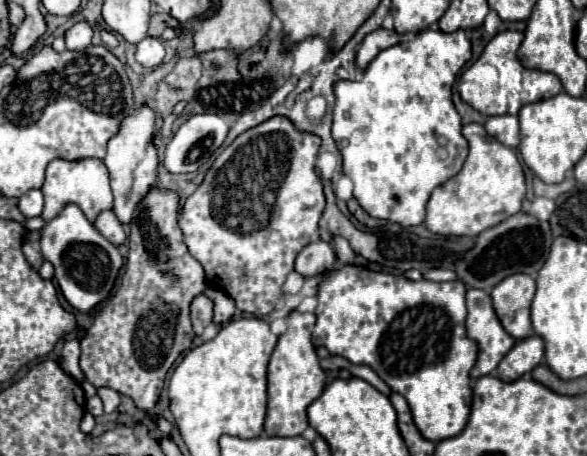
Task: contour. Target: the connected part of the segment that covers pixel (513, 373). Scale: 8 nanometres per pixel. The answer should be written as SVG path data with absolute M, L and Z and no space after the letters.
M537 335L517 341L513 349L497 365L497 373L499 373L497 377L501 377L501 381L515 381L531 373L543 361L543 353L545 353L545 345Z

